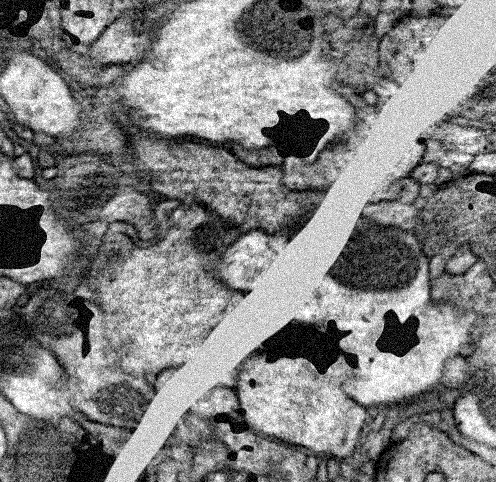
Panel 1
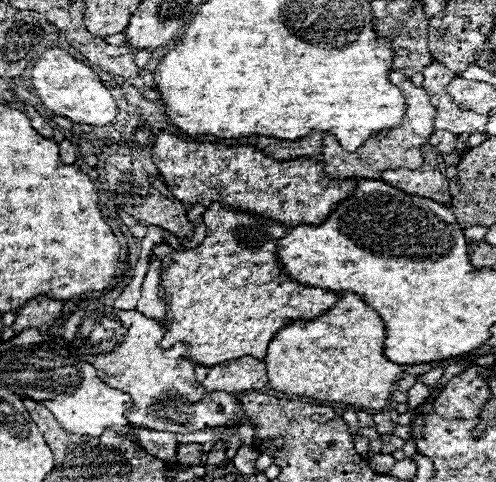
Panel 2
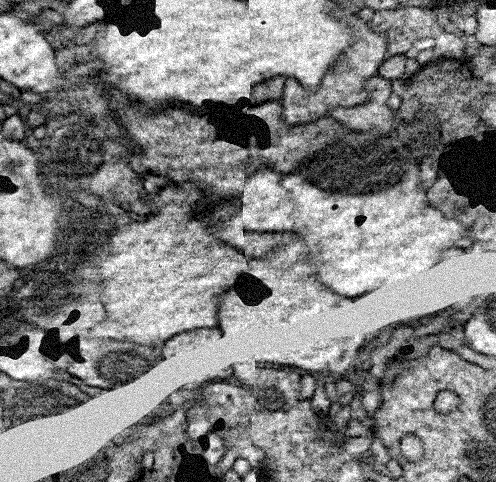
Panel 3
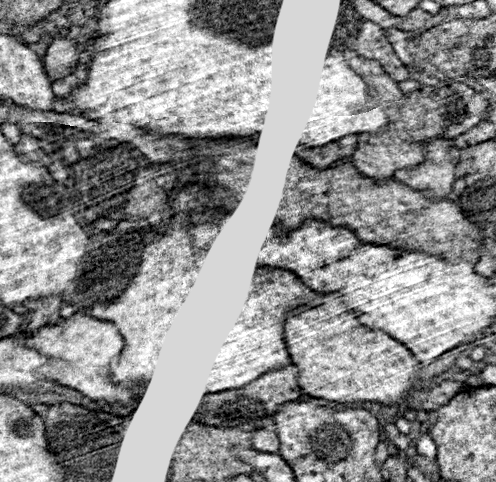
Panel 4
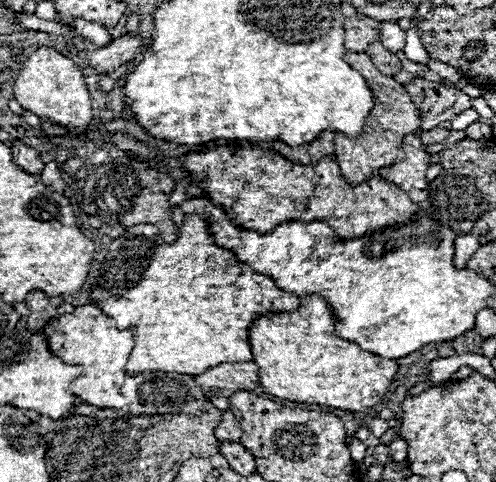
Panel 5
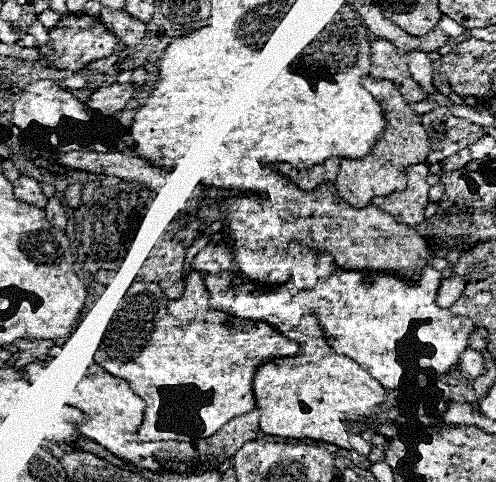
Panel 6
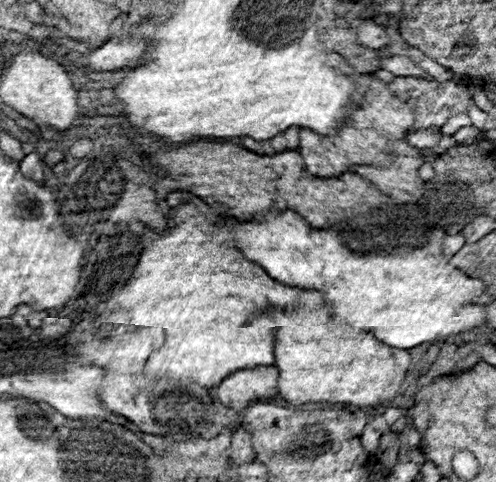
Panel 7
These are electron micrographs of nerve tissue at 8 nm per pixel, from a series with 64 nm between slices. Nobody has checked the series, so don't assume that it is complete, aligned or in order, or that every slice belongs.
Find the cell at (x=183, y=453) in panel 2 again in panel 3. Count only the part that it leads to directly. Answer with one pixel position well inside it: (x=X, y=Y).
(x=164, y=457)

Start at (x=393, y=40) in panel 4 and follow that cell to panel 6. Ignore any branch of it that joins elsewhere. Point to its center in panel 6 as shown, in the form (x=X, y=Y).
(x=420, y=65)

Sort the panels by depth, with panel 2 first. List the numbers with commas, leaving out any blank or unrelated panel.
2, 1, 3, 7, 5, 6, 4

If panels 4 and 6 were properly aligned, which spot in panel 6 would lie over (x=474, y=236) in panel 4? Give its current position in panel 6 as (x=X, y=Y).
(x=434, y=264)

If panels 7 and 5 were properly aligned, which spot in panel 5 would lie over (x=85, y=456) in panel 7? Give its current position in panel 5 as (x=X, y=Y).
(x=69, y=459)

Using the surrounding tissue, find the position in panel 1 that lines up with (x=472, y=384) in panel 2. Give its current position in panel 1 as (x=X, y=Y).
(x=432, y=430)

